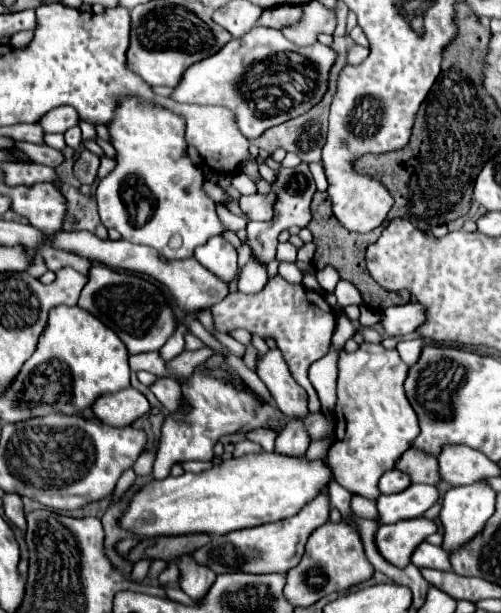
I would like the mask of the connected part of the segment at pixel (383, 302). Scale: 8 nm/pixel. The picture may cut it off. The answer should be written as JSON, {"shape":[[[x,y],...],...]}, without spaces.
{"shape":[[[316,192],[314,198],[312,198],[312,222],[310,222],[308,230],[312,232],[314,244],[316,244],[316,252],[314,252],[314,260],[312,260],[314,268],[316,270],[322,270],[326,266],[336,268],[342,280],[348,280],[350,284],[354,284],[360,290],[362,300],[368,308],[376,308],[378,312],[382,312],[382,308],[390,308],[390,306],[396,306],[396,304],[410,302],[410,292],[408,290],[388,292],[382,286],[378,286],[366,270],[364,252],[366,252],[368,244],[372,244],[378,238],[380,230],[372,230],[368,234],[358,234],[358,232],[348,232],[346,228],[342,228],[340,222],[334,218],[334,214],[330,210],[330,198],[328,198],[326,192]]]}

